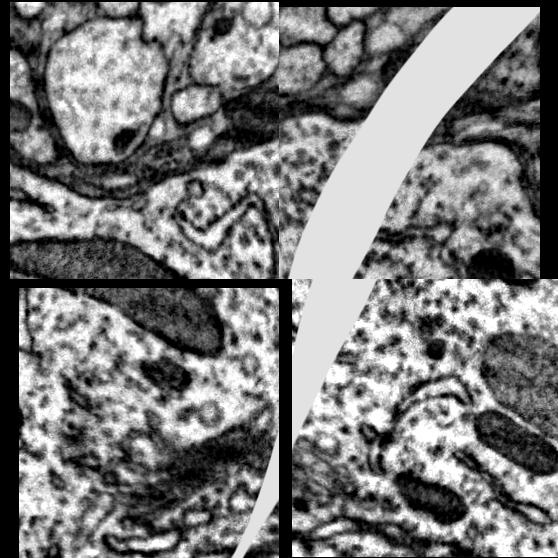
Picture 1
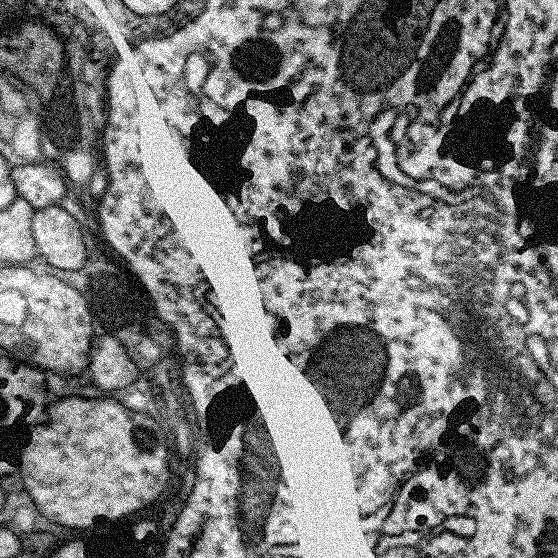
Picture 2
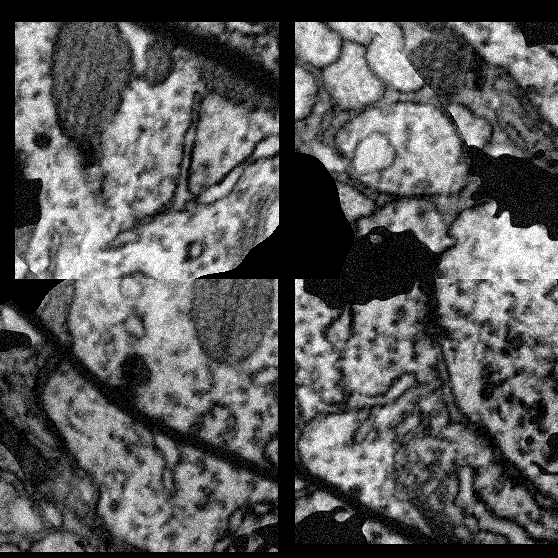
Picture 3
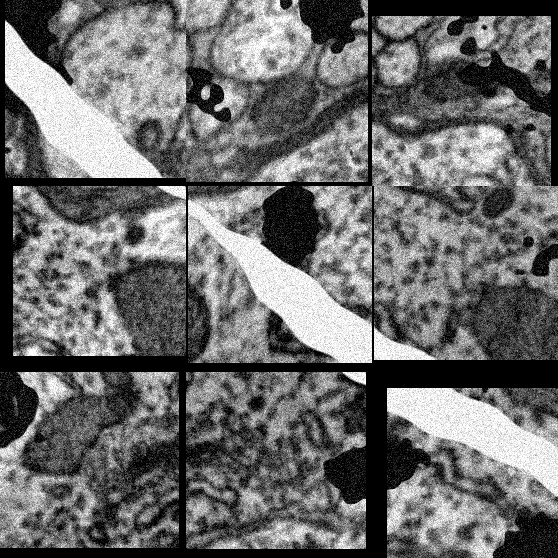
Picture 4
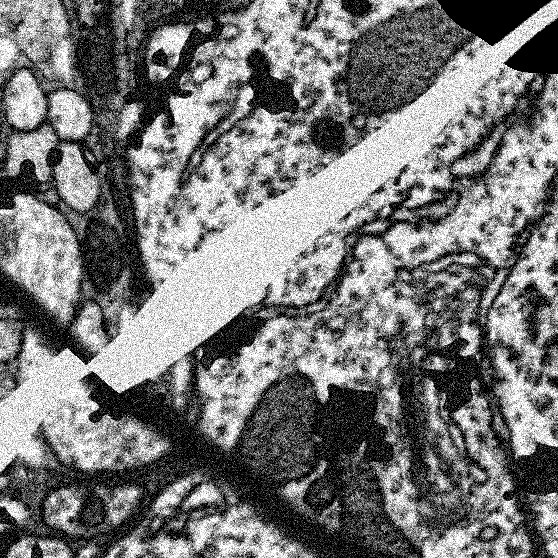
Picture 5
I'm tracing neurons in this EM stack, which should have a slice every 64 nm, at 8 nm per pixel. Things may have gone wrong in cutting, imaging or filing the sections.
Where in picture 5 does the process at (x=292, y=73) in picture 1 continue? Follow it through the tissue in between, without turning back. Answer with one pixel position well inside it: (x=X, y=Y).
(x=76, y=177)

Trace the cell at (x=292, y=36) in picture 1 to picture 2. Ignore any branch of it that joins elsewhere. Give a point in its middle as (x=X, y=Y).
(x=8, y=235)

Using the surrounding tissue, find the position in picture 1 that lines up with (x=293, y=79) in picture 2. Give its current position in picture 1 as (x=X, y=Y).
(x=498, y=292)

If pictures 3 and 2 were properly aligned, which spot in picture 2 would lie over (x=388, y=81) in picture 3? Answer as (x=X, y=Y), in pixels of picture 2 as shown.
(x=46, y=252)

